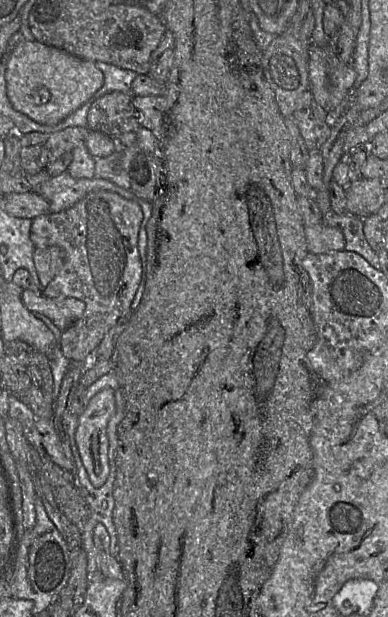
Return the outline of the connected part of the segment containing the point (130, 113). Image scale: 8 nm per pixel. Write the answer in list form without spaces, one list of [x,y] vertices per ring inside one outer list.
[[[113,91],[98,98],[90,107],[86,127],[113,139],[124,133],[135,133],[140,123],[133,97],[131,93]]]

